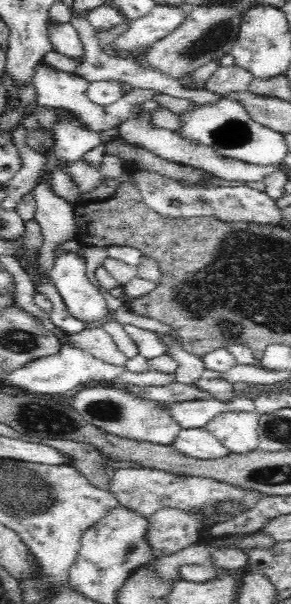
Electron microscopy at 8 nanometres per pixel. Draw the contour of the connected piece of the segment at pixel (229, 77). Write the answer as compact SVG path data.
M235 64L219 66L219 69L206 81L205 88L224 97L226 93L244 92L249 89L253 81L253 74Z

